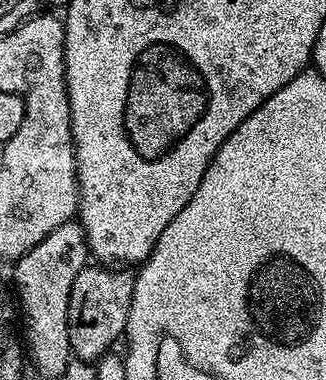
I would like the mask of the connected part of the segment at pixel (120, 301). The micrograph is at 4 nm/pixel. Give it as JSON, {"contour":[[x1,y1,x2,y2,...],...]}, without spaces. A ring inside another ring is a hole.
{"contour":[[92,263,78,271,78,279,74,279,70,287,68,308,70,347,75,360,96,363,115,346,112,344,116,340,124,337,135,282,133,270,128,267,109,267,104,263]]}

